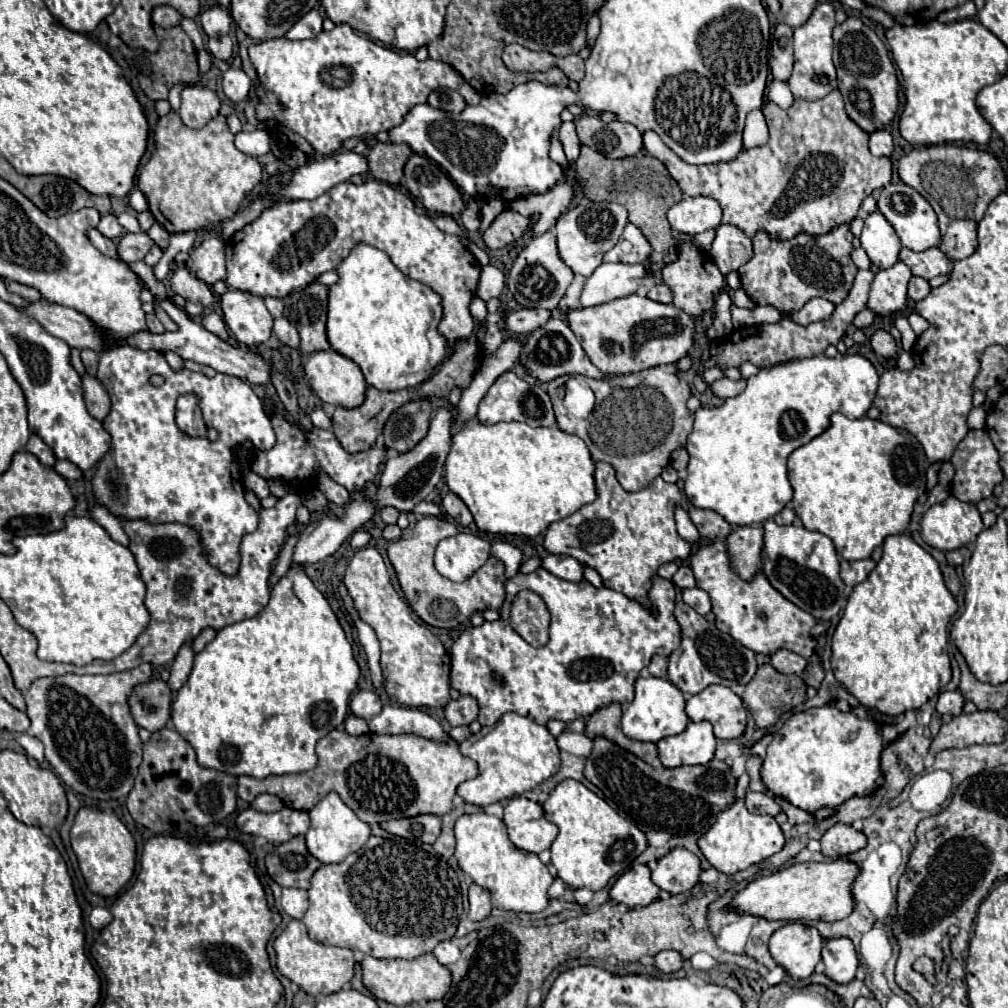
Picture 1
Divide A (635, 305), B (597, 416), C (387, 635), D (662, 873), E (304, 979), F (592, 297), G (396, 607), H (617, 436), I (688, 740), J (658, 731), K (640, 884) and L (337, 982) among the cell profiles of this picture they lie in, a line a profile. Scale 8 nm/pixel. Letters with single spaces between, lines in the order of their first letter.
A
B H
C G
D
E L
F
I
J
K

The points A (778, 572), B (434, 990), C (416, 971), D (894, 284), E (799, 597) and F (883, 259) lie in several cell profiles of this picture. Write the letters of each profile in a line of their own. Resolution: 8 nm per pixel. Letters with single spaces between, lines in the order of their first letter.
A E
B C
D
F

